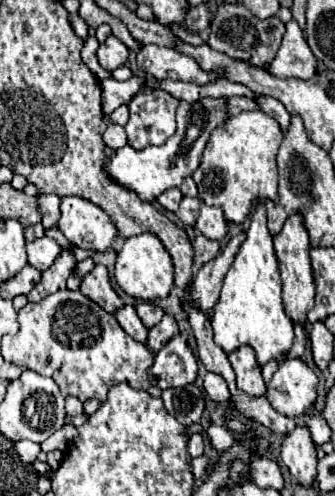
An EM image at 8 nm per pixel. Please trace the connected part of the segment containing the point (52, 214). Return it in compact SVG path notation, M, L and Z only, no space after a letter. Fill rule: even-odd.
M41 194L39 196L39 210L43 214L43 226L45 228L57 228L59 202L61 202L61 198L55 194Z

